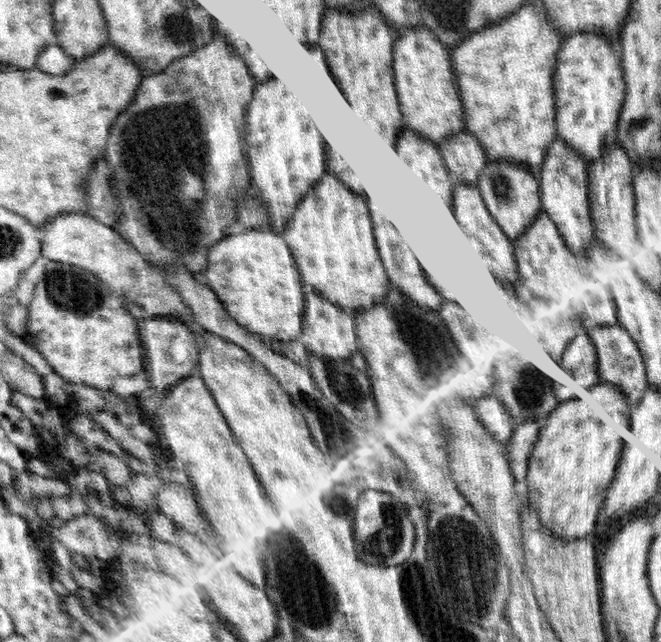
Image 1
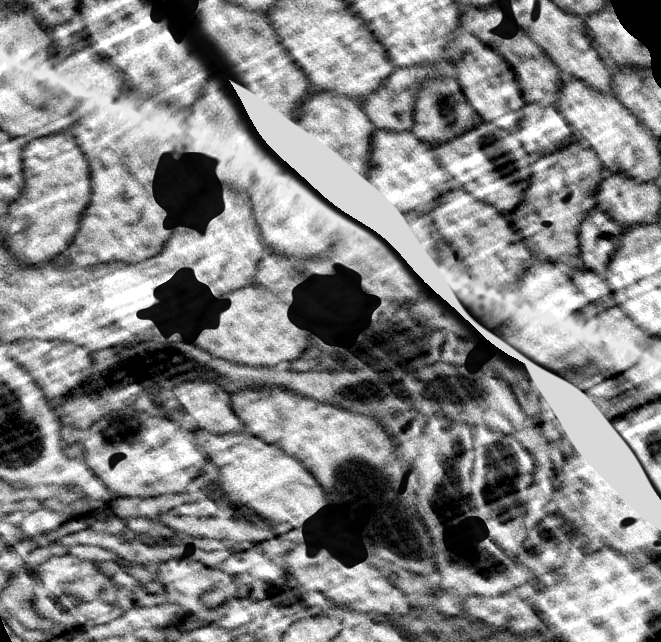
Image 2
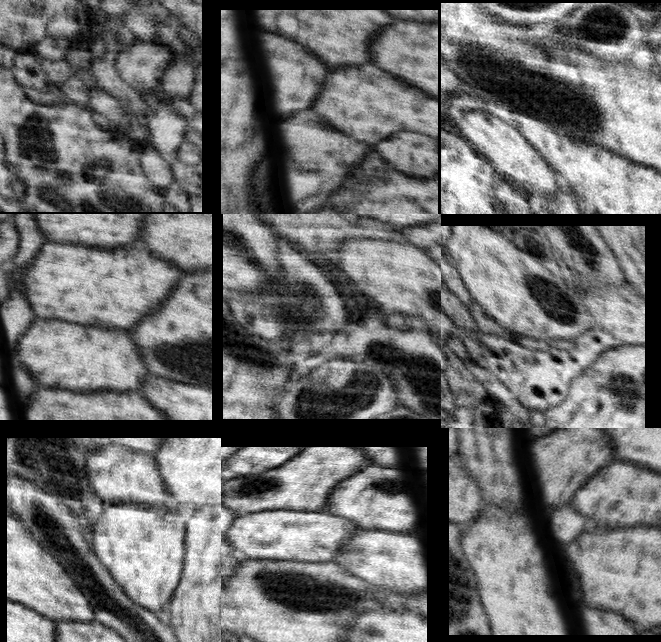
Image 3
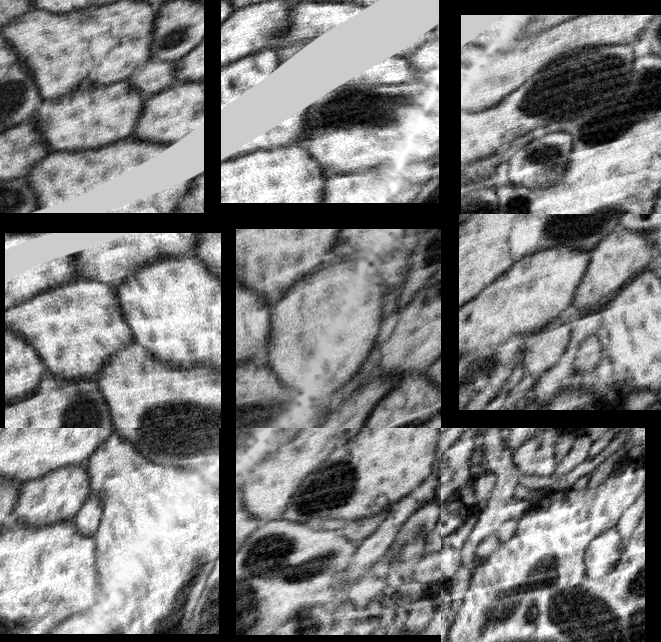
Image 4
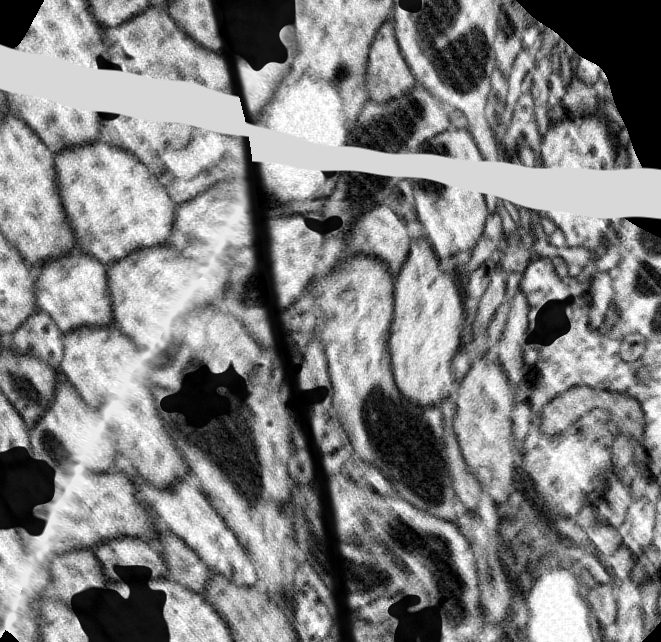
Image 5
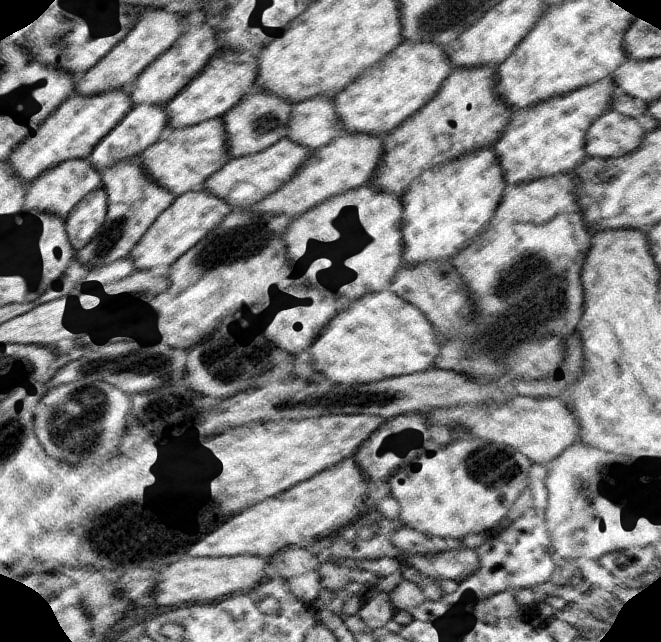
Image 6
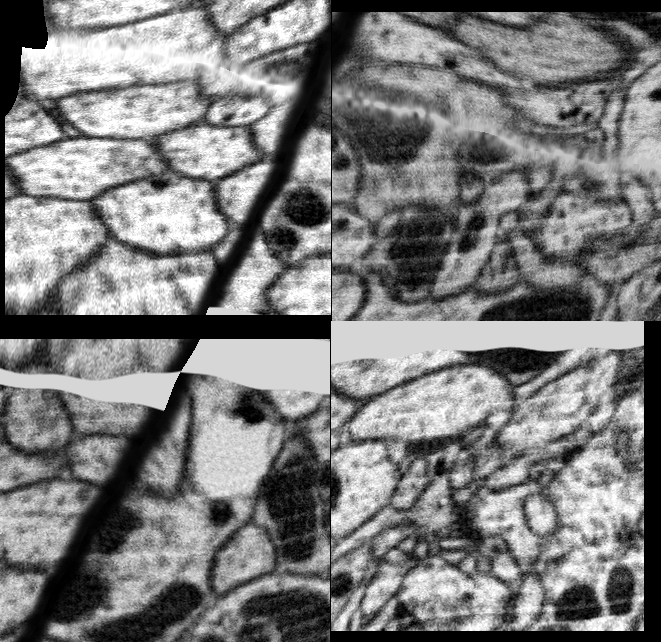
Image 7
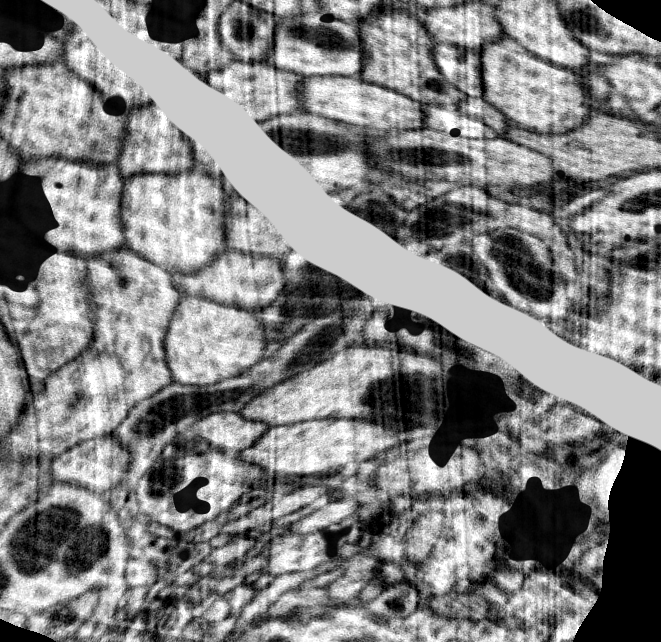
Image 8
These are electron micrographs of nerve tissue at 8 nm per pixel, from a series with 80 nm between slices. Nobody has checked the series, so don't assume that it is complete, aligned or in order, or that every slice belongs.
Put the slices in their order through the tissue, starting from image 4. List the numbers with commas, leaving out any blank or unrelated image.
4, 1, 6, 3, 8, 2, 5, 7

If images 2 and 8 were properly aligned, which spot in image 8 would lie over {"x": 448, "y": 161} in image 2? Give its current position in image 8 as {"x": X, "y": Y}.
{"x": 264, "y": 59}

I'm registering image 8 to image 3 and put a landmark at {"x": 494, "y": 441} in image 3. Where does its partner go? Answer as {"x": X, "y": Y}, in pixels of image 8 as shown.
{"x": 98, "y": 396}

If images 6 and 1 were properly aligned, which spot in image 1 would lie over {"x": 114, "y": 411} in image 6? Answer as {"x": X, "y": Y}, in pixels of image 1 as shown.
{"x": 360, "y": 505}

